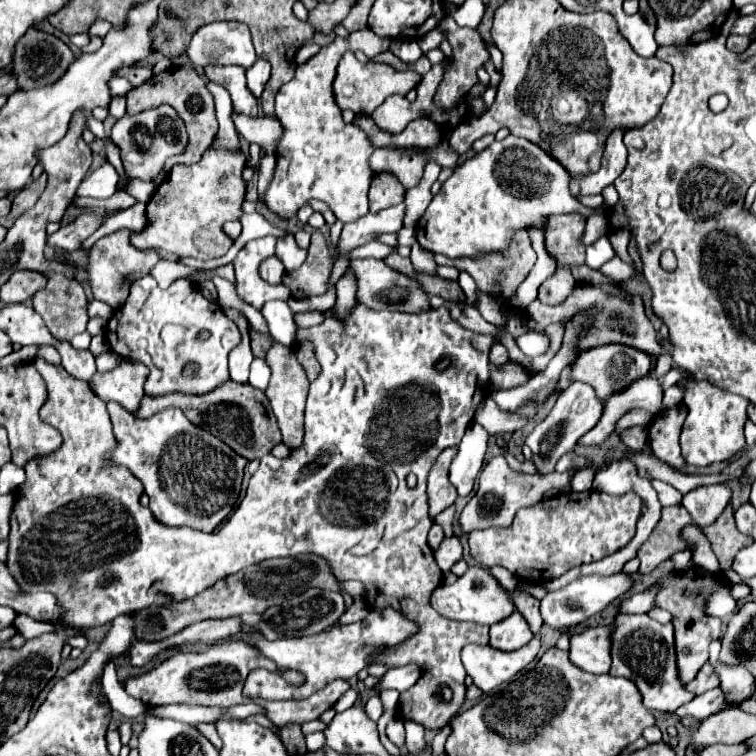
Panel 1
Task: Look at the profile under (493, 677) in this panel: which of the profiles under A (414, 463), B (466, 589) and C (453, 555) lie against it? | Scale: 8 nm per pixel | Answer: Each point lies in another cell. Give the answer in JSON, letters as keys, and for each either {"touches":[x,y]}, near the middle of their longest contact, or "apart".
{"A":{"touches":[461,656]},"B":"apart","C":"apart"}

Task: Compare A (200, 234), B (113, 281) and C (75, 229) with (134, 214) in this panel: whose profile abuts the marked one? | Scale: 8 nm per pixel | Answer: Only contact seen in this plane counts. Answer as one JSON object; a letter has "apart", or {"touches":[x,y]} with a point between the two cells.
{"A":{"touches":[146,220]},"B":{"touches":[110,234]},"C":{"touches":[93,232]}}

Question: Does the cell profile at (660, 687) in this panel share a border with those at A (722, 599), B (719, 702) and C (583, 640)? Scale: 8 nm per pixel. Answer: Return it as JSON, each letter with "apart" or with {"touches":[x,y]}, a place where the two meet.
{"A":"apart","B":{"touches":[684,703]},"C":{"touches":[609,649]}}

